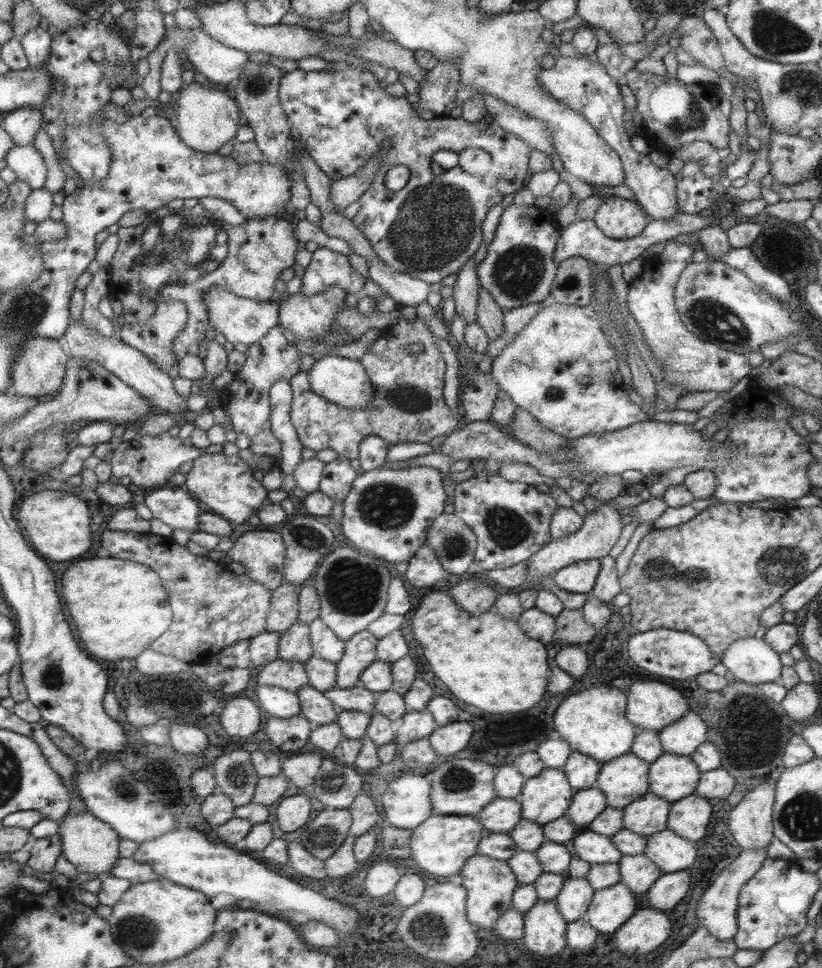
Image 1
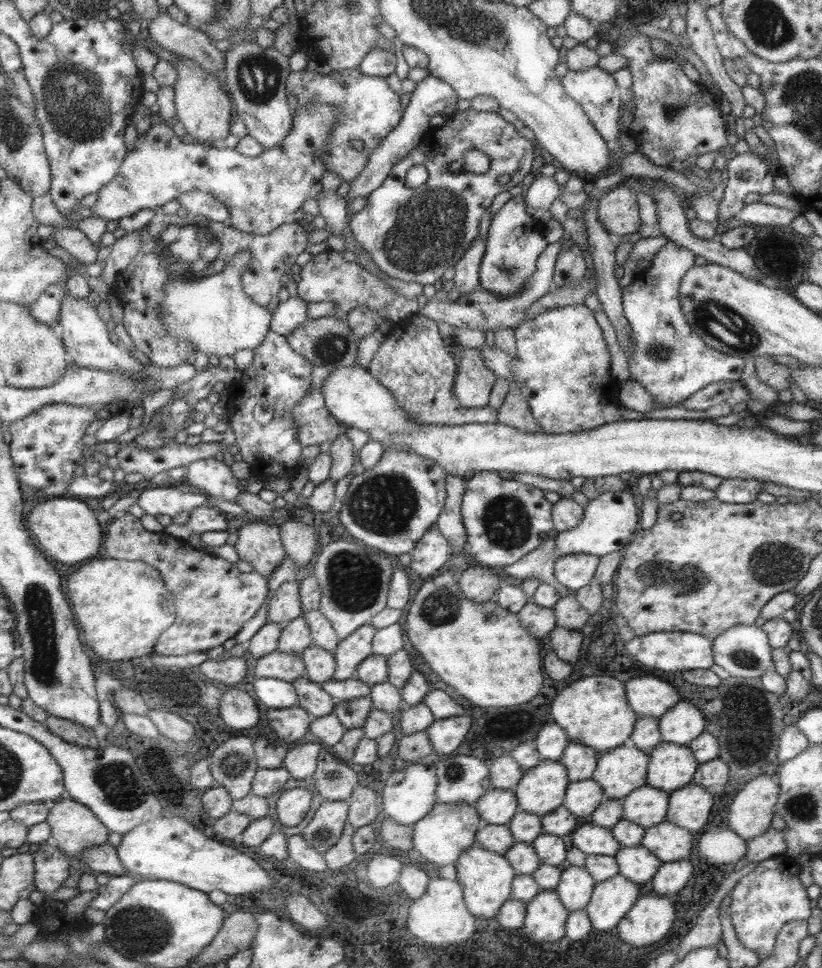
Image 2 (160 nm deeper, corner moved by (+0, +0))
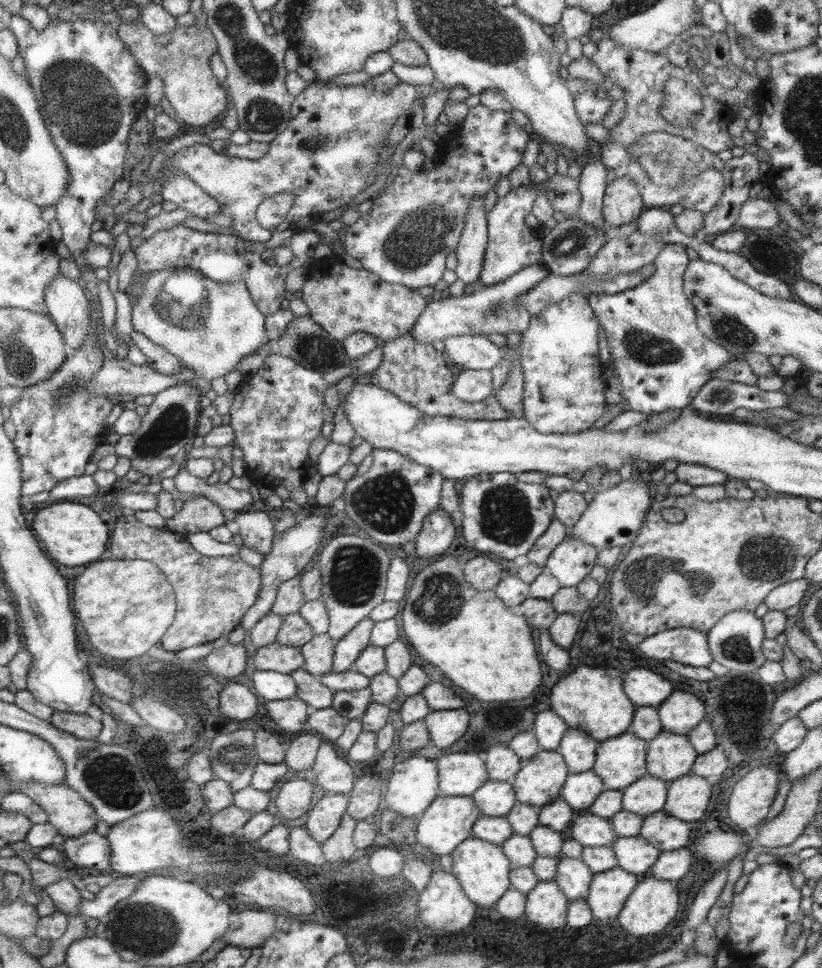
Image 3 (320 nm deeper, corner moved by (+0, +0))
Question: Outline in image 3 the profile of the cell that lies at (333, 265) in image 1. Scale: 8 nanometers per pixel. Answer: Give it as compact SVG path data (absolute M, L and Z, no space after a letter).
M345 264L325 272L318 280L306 278L300 292L313 322L325 329L333 340L339 341L352 332L368 332L383 342L399 338L410 332L416 318L430 301L429 297L421 297L417 289L383 282L376 274L362 267L349 268Z

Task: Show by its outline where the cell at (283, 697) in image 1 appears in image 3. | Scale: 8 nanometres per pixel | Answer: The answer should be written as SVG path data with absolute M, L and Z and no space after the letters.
M255 669L251 682L255 692L265 701L283 700L296 694L295 681L288 674Z

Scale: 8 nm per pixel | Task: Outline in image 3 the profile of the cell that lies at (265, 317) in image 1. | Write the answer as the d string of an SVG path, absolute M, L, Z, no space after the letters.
M169 267L162 268L159 270L154 270L151 272L146 272L144 279L142 280L142 285L140 286L140 291L136 295L131 295L129 297L129 302L131 303L131 322L132 330L136 330L149 339L153 344L161 346L169 354L173 354L173 357L179 361L181 367L191 369L195 379L202 378L203 380L210 383L216 378L223 377L228 372L234 370L235 366L239 363L239 360L249 356L253 352L258 352L262 344L265 344L268 340L267 333L264 327L265 315L255 306L253 300L251 300L250 292L247 290L245 283L239 279L232 279L231 282L215 282L210 278L207 278L201 274L197 276L189 272L190 267L173 270Z

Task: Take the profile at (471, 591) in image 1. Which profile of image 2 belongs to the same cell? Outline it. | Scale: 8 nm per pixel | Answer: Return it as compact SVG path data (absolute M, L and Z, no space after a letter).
M483 565L469 566L457 581L465 598L474 603L493 599L497 589L503 584L497 574L493 574L488 566Z

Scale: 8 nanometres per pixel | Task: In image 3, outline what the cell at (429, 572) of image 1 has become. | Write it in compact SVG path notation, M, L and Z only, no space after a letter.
M440 506L428 512L414 538L417 556L429 561L441 557L455 536L455 528L453 519Z

